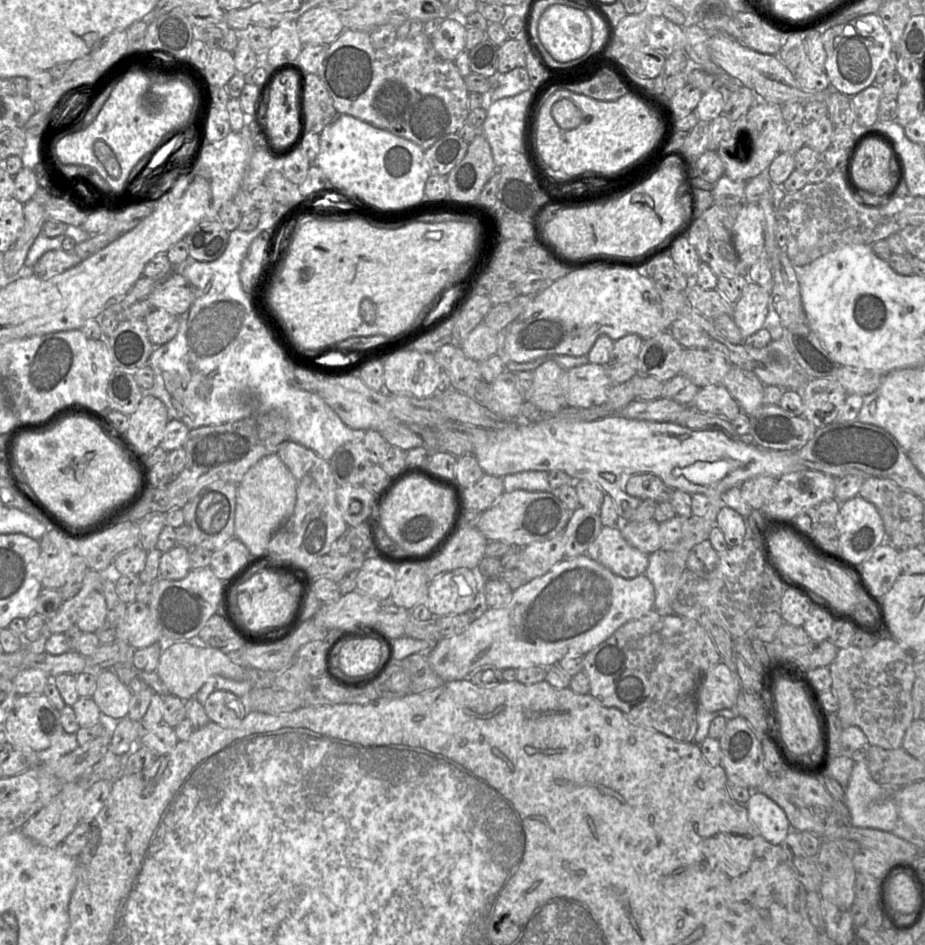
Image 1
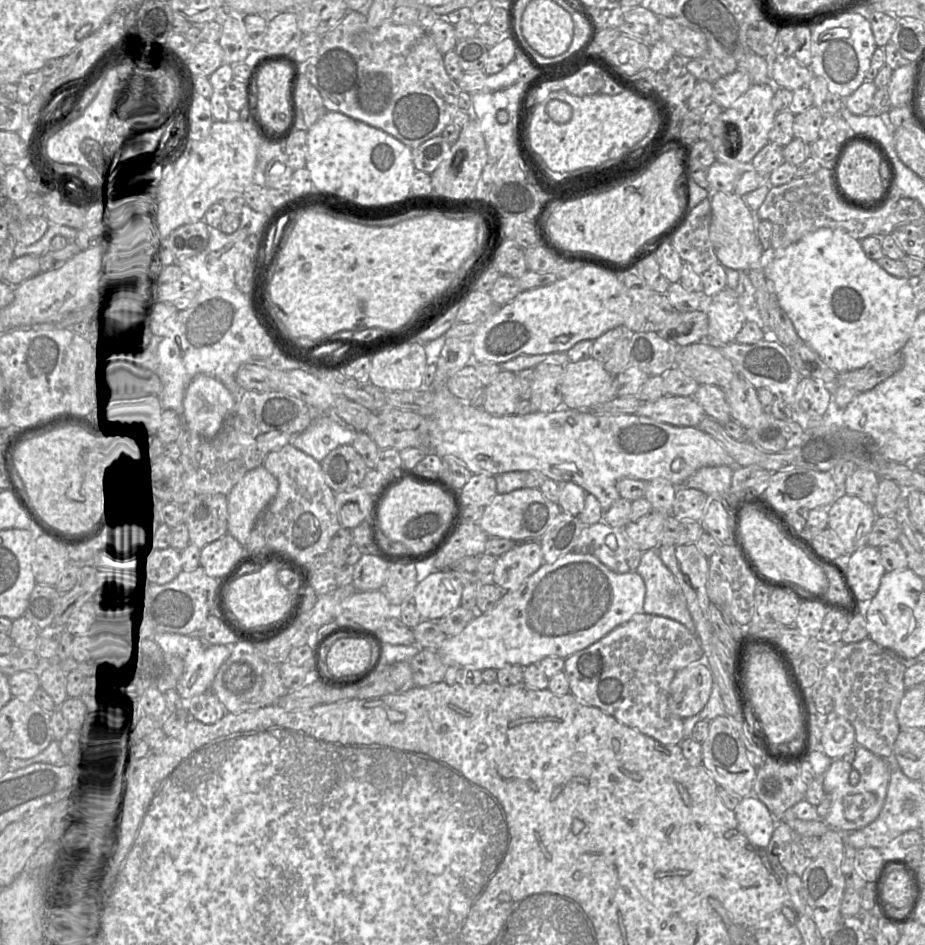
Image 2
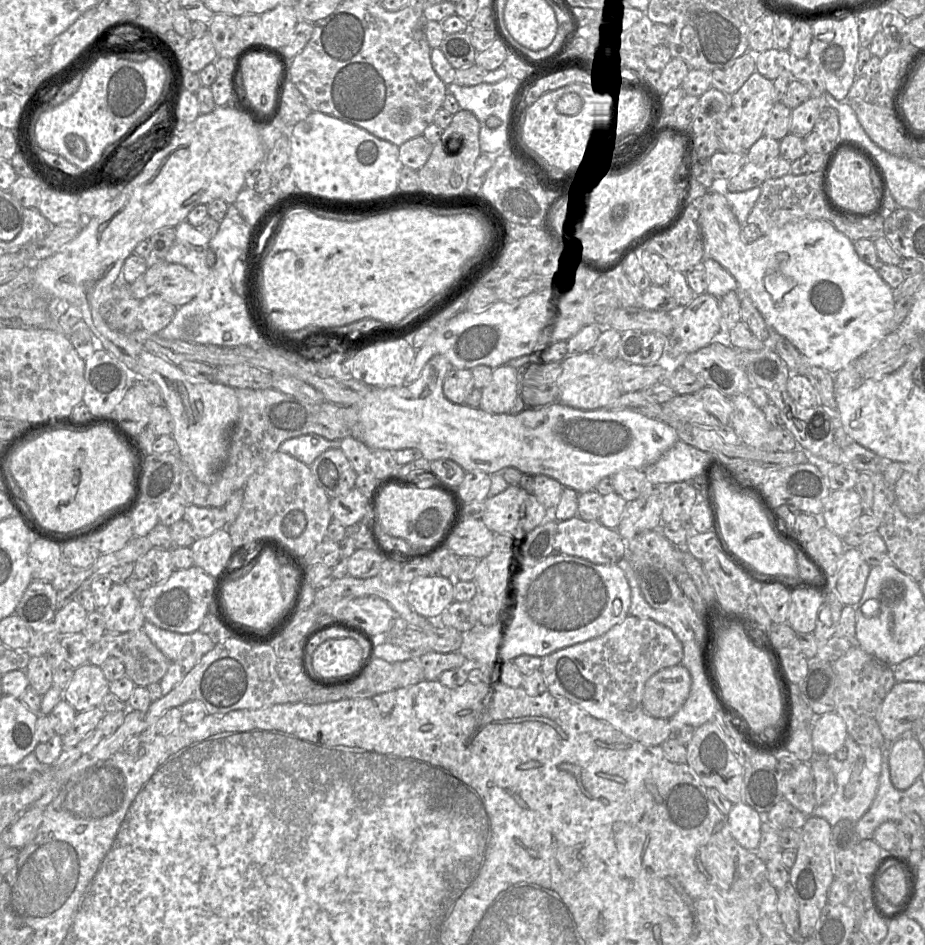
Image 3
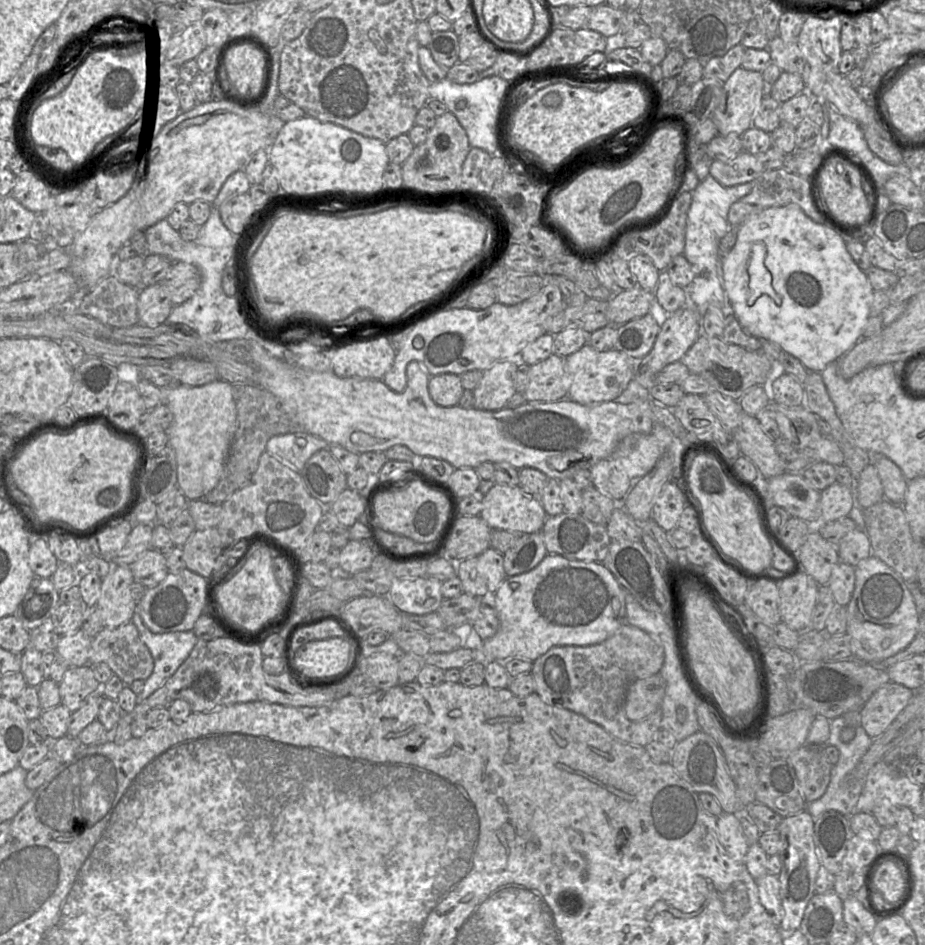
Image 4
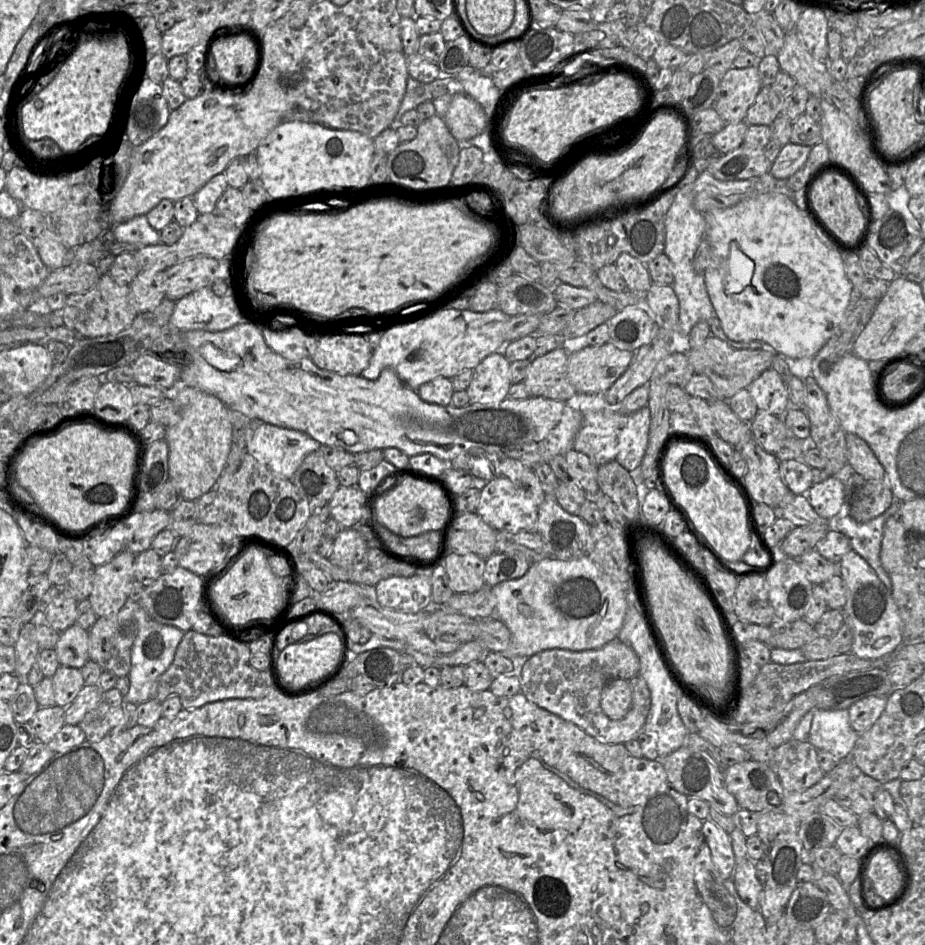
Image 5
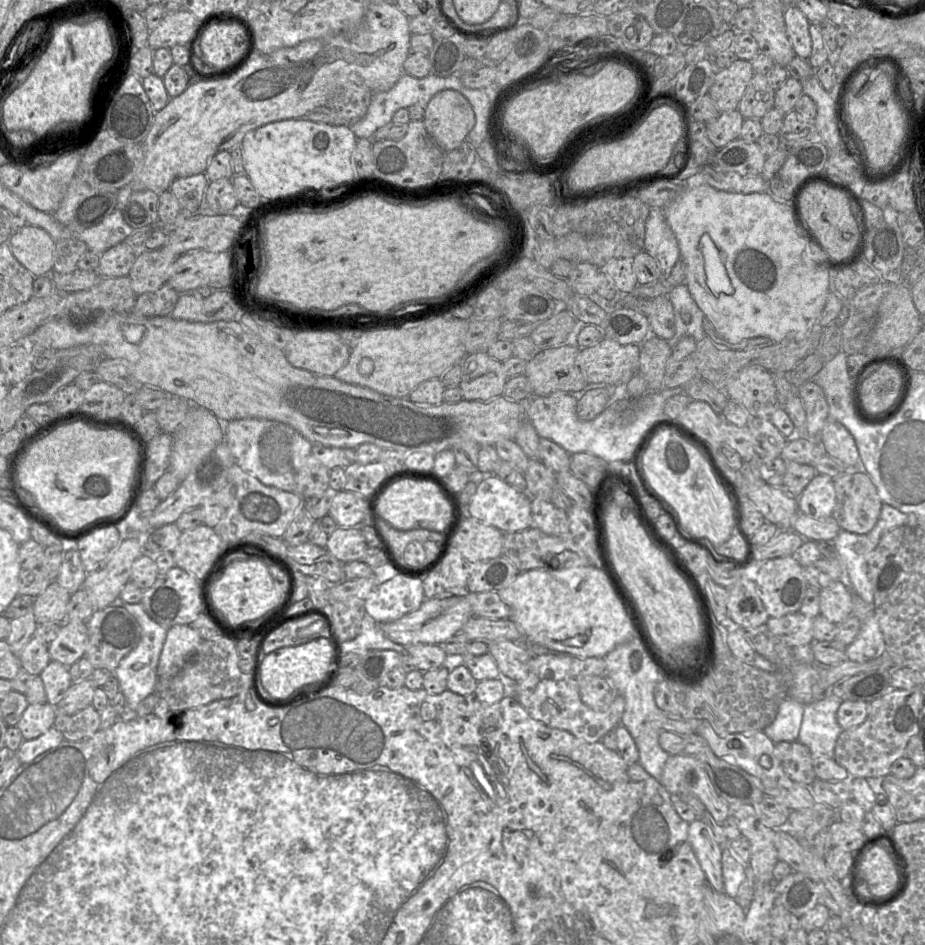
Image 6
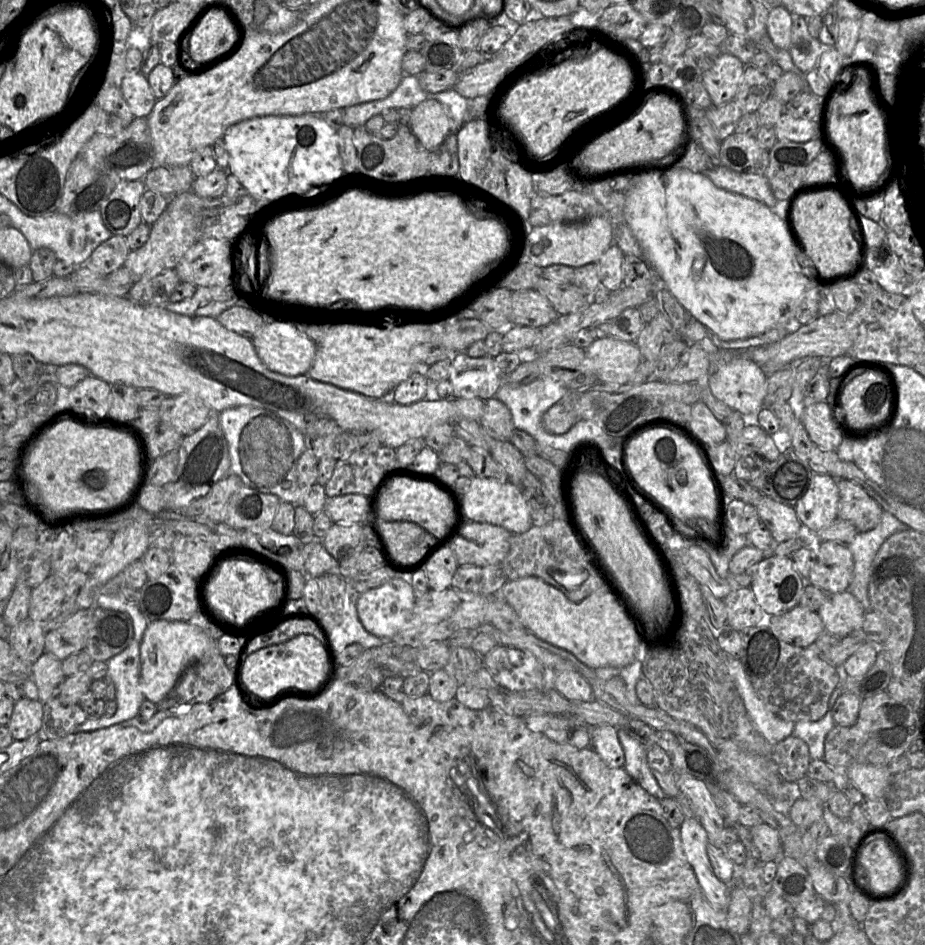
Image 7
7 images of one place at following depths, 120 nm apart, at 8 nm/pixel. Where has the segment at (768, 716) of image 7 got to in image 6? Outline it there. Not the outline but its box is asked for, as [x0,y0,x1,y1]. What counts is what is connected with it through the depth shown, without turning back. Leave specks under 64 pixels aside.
[763,699,805,743]

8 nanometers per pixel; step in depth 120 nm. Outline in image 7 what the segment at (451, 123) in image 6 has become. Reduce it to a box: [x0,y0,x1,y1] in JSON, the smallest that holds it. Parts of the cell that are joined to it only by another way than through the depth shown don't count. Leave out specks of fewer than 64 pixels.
[409,98,451,150]

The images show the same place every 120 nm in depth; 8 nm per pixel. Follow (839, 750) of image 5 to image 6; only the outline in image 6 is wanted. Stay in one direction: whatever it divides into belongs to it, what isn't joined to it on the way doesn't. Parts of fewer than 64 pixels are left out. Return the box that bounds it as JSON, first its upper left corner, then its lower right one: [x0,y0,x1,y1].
[798,690,843,759]

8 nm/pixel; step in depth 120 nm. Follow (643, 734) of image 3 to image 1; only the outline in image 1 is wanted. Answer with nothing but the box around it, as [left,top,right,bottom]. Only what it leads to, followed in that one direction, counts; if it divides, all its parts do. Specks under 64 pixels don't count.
[583,609,721,742]

